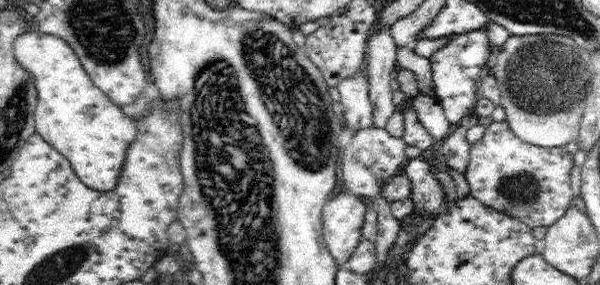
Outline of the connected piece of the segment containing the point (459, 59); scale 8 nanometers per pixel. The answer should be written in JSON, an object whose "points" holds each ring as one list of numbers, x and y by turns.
{"points":[[485,29,451,34,449,42,429,57,436,92,434,98,451,124,458,123,474,112,476,93,480,85,478,72,486,65,490,53,494,50,489,48,490,43]]}

